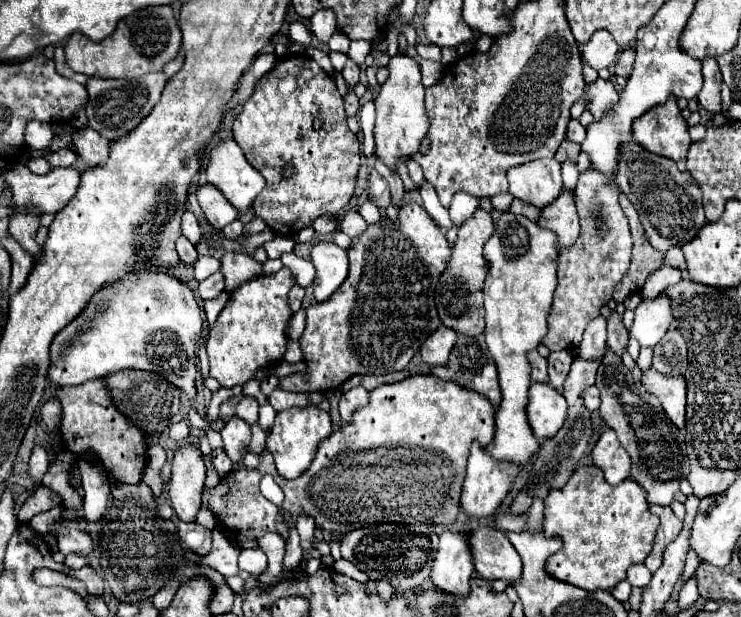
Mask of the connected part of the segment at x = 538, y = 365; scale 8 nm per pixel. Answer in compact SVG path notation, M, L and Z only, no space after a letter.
M531 351L529 355L533 373L531 373L531 381L533 383L549 383L549 373L547 373L547 359L541 357L537 351Z

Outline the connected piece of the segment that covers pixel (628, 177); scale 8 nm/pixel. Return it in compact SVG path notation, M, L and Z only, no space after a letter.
M633 141L627 143L627 147L623 147L623 159L619 161L619 171L617 171L617 185L631 199L633 207L641 217L647 239L651 247L657 251L665 253L675 245L681 247L689 243L707 223L701 203L701 189L691 179L689 171L683 173L677 171L675 161L663 159L659 155L651 155Z

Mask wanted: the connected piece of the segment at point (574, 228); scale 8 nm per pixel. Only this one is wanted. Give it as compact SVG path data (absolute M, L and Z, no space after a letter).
M563 191L559 195L559 199L555 199L555 203L551 203L551 207L545 207L541 211L537 225L553 231L557 235L559 251L569 249L579 237L579 215L575 209L573 195Z

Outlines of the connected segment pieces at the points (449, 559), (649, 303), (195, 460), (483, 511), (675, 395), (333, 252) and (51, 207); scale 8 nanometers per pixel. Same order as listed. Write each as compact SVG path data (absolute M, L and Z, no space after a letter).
M443 533L431 567L433 587L449 595L467 597L471 575L473 567L471 551L467 551L467 533Z
M657 295L655 299L645 299L635 309L635 321L629 331L643 347L655 347L667 333L673 321L673 309L667 295Z
M191 443L179 447L173 457L169 499L175 509L175 515L185 523L195 521L201 509L203 481L205 481L205 463L201 451L195 449Z
M473 443L469 465L467 465L467 477L465 477L463 491L461 491L461 511L473 519L491 517L497 511L497 507L503 503L503 499L507 497L507 493L517 477L517 471L519 471L517 467L507 467L507 463L499 463L499 461L491 459L487 449Z
M651 367L643 371L641 383L651 395L655 395L661 401L669 419L679 429L683 429L685 427L685 377L683 375L679 377L661 375L659 371Z
M319 241L311 247L311 263L315 265L313 291L315 299L321 303L327 301L331 293L335 293L337 287L345 281L349 267L347 253L335 243Z
M15 163L9 169L5 169L1 177L5 179L7 185L11 185L15 207L27 207L37 211L39 215L45 215L61 211L71 201L81 183L81 169L77 165L69 165L69 167L55 167L47 175L33 175L25 163Z

